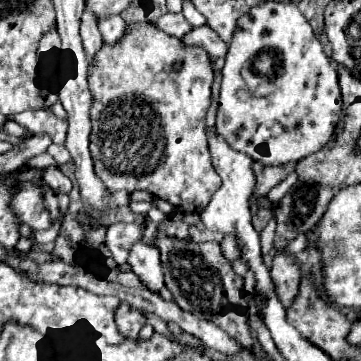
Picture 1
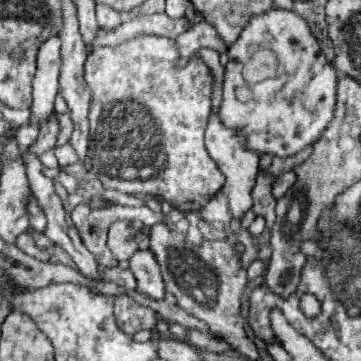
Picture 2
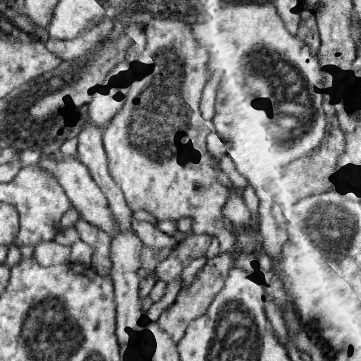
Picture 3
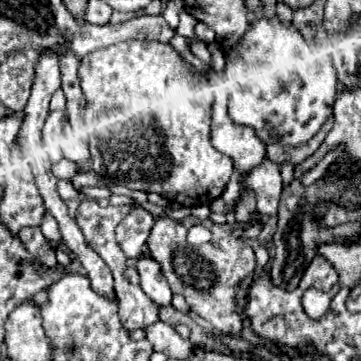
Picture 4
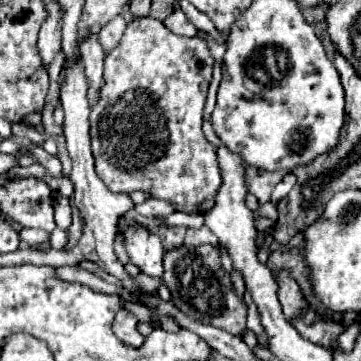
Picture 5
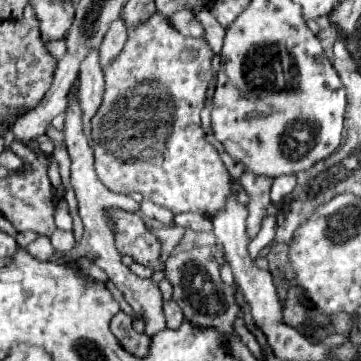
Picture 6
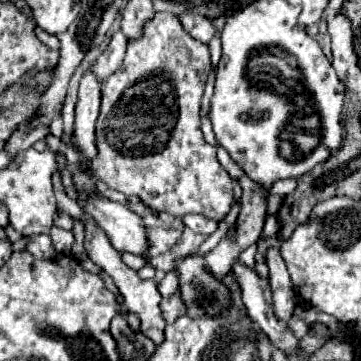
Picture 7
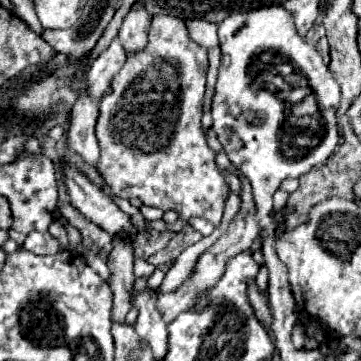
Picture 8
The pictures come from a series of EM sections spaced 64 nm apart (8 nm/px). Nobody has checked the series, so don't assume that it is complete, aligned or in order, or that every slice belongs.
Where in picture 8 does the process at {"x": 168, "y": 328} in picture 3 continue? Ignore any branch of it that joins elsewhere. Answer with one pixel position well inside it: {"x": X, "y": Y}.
{"x": 209, "y": 268}

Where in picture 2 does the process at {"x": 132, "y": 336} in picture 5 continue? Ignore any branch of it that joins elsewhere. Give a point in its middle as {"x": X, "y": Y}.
{"x": 131, "y": 318}

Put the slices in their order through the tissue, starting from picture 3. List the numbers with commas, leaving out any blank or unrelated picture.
3, 8, 7, 6, 5, 1, 2, 4

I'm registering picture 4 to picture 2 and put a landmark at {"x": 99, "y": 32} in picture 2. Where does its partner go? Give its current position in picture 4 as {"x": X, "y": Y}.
{"x": 94, "y": 34}

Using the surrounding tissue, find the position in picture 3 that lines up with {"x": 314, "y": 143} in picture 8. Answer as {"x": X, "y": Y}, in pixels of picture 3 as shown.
{"x": 306, "y": 131}

